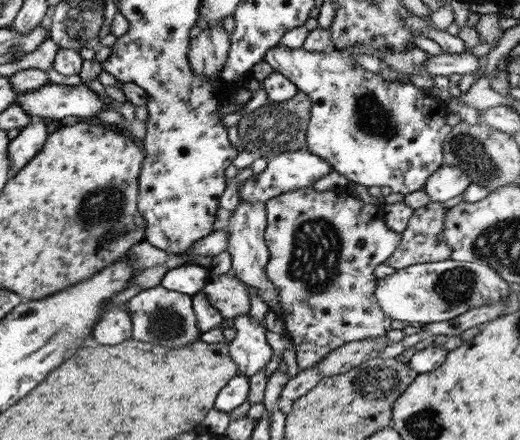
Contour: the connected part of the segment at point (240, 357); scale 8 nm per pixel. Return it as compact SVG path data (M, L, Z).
M250 313L240 315L232 321L236 329L235 338L229 343L230 358L238 365L237 375L256 375L264 369L274 353L266 342L266 325L256 322Z

